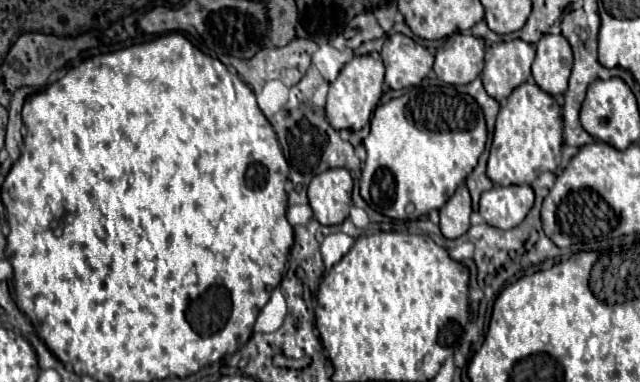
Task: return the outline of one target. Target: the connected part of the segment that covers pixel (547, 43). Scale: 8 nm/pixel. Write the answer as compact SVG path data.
M543 35L531 67L533 79L549 95L561 95L567 89L571 63L573 55L567 39L563 35Z

